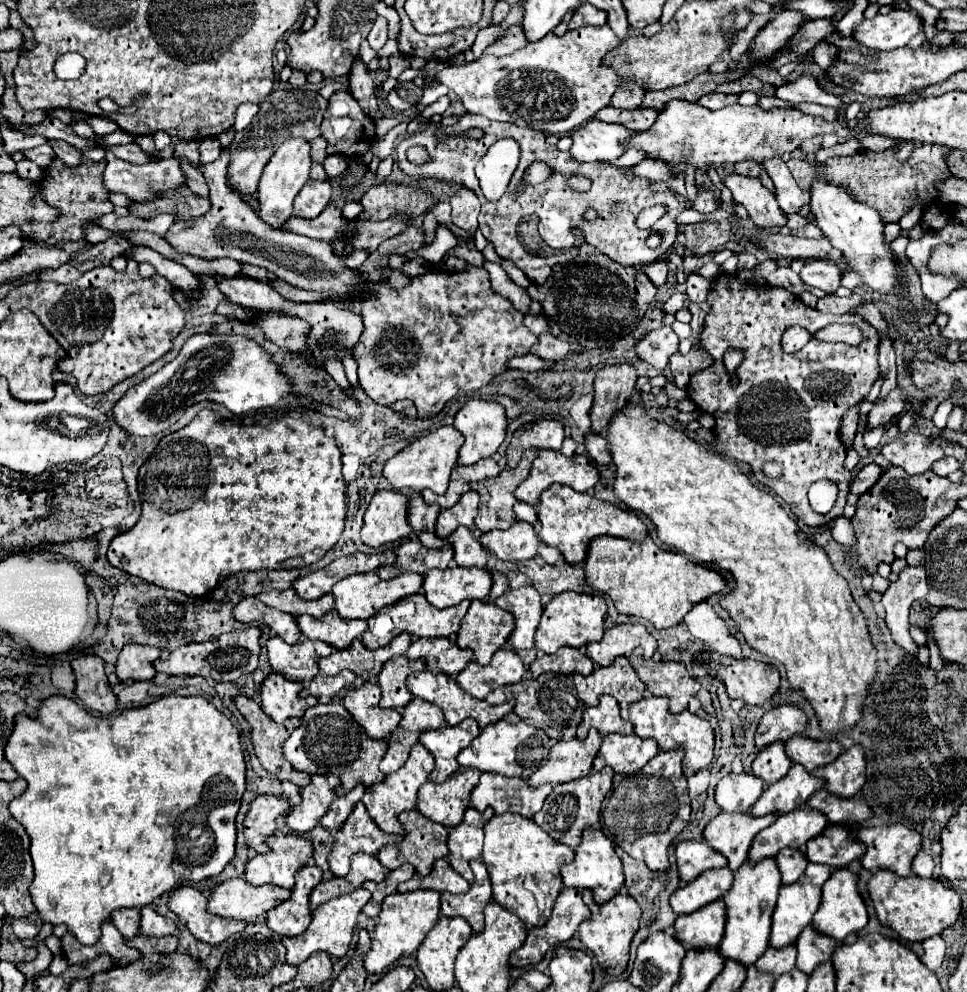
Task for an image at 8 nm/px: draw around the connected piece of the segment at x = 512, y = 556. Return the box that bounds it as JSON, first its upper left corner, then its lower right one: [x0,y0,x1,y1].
[480,522,540,560]

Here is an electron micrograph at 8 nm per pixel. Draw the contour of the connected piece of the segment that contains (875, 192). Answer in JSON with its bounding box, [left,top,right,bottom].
[786,144,950,224]

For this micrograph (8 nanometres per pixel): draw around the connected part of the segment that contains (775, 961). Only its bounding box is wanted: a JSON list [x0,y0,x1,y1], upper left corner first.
[754,944,796,976]

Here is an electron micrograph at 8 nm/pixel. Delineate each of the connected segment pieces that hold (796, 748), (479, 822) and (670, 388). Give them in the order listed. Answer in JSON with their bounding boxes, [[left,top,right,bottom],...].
[[784,736,842,772],[448,808,494,882],[650,376,686,402]]

